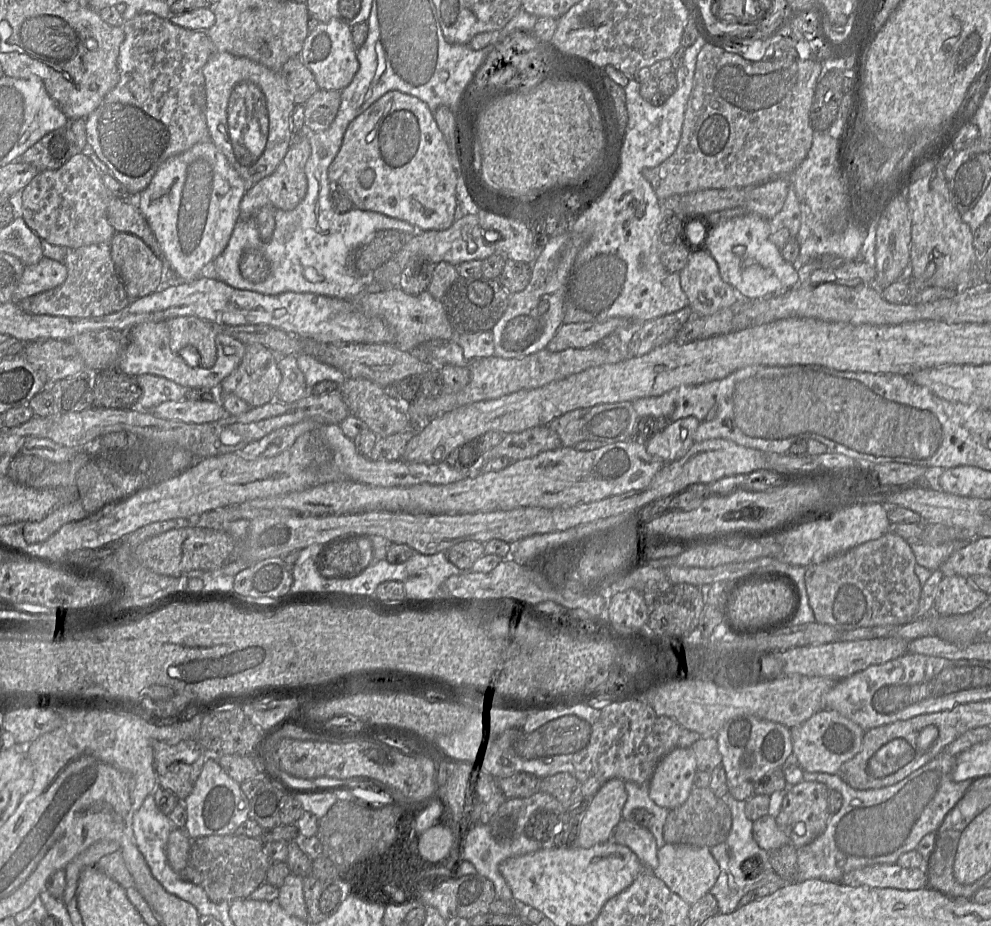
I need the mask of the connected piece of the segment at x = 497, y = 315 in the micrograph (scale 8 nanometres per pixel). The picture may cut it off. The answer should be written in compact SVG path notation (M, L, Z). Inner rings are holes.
M481 275L473 278L459 277L440 301L444 306L451 327L456 335L460 335L492 331L505 313L510 296L511 294L505 290L498 279L488 279Z

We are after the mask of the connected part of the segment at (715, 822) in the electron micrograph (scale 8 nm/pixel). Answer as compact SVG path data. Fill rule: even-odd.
M693 787L681 806L669 810L663 827L663 838L669 844L711 848L727 839L731 825L731 812L723 799L716 797L709 787Z

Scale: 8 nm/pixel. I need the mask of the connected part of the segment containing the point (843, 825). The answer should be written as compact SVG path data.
M942 752L938 757L911 773L900 782L868 790L856 790L849 786L839 775L803 770L803 780L823 783L829 790L841 794L840 809L830 815L825 831L811 843L797 849L798 874L797 882L809 879L838 883L848 872L877 864L894 864L898 858L911 850L915 850L921 839L929 833L937 833L948 812L964 796L975 779L961 782L953 780L952 772L956 764L956 756Z

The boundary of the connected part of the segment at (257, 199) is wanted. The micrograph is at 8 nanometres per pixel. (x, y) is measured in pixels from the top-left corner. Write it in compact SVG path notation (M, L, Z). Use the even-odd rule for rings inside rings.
M306 131L304 133L294 133L294 140L276 170L269 176L247 187L239 207L240 218L255 219L255 215L264 206L271 206L281 210L294 209L307 192L305 164L310 154L311 145Z

